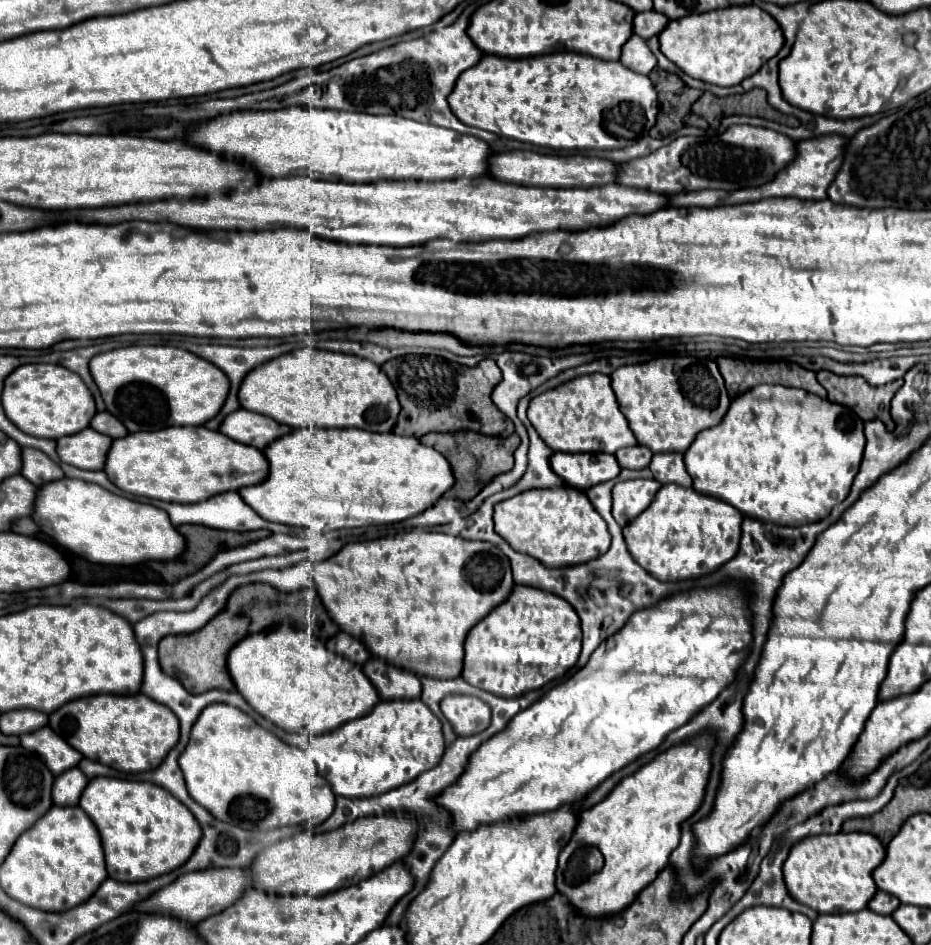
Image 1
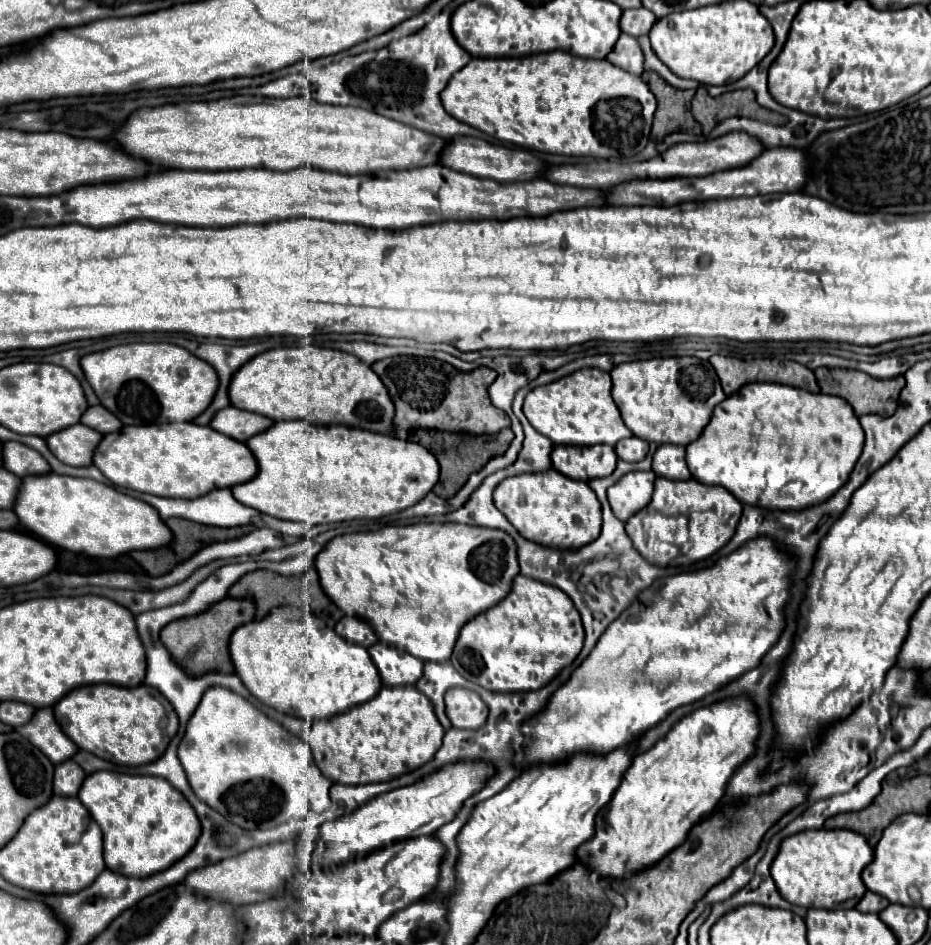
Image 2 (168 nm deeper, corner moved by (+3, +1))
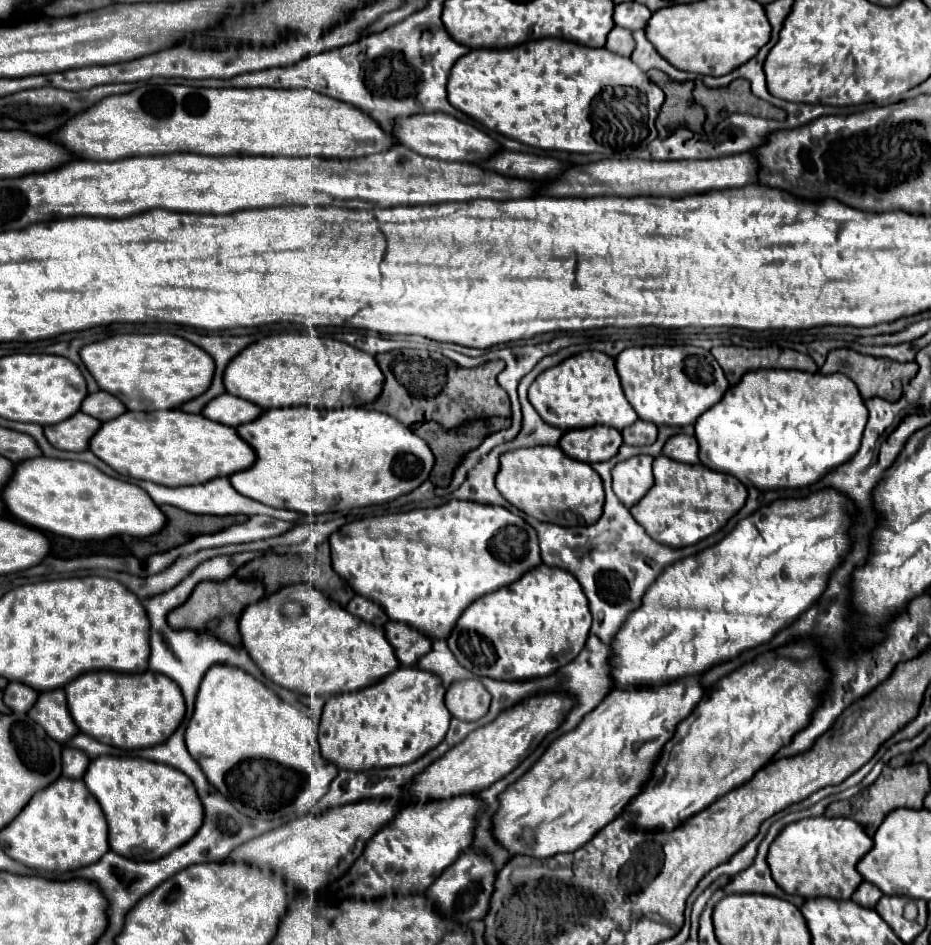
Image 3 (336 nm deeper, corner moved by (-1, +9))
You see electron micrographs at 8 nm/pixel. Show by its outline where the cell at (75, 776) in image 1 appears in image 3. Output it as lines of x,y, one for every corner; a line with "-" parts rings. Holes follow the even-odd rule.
63,748
63,776
83,778
89,766
89,756
79,748

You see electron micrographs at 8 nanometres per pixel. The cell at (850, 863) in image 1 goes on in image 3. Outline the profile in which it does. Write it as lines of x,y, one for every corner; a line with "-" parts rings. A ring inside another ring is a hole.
819,816
787,824
769,846
767,864
773,880
789,894
801,894
805,898
831,896
849,900
863,880
855,866
871,850
873,842
861,824
853,822
851,818
845,820
847,822
837,822
837,818

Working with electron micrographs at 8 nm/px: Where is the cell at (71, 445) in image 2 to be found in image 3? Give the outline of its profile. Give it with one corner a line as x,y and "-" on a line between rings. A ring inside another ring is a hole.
77,412
73,414
73,418
67,418
65,422
45,426
45,436
59,450
81,452
87,450
89,440
99,430
99,426
101,422
97,422
97,418

